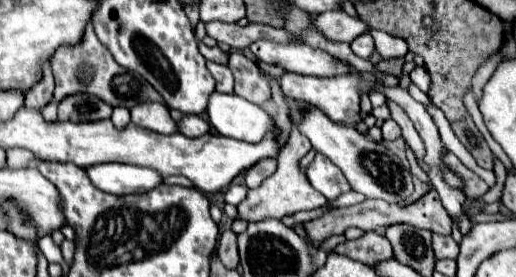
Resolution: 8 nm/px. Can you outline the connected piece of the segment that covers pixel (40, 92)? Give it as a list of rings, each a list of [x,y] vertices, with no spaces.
[[[43,67],[43,79],[25,95],[25,107],[41,109],[53,99],[53,73],[51,67]]]

